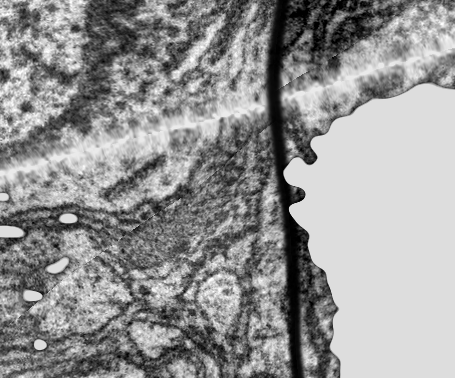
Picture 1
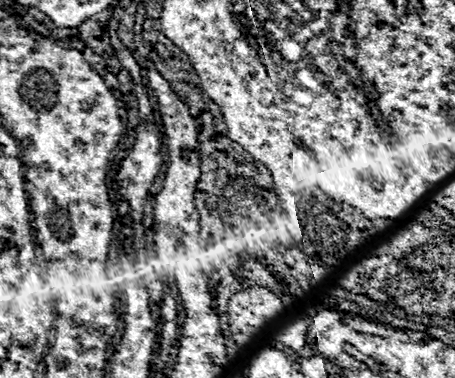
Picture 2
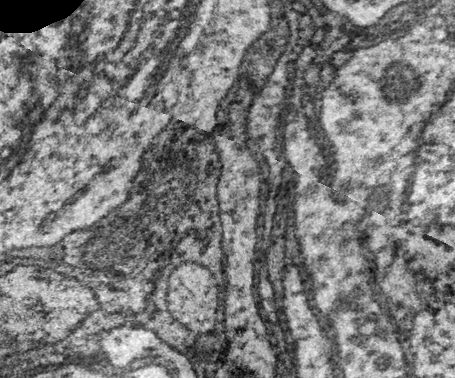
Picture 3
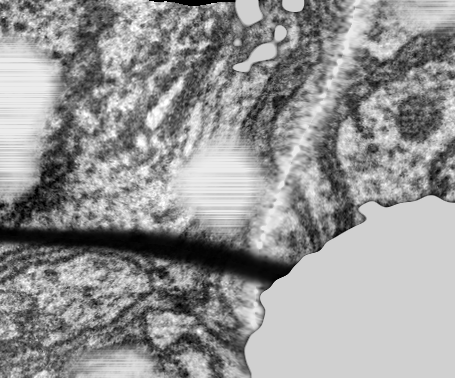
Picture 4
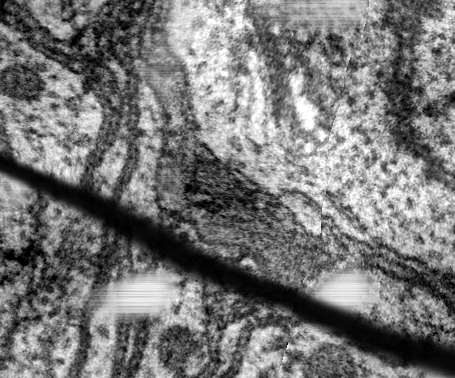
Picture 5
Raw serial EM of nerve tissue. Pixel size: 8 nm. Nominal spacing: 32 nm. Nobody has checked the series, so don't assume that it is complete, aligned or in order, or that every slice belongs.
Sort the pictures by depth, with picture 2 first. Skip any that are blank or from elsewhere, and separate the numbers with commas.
2, 3, 4, 1, 5

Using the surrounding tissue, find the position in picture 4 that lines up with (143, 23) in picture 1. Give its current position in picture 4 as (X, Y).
(93, 88)

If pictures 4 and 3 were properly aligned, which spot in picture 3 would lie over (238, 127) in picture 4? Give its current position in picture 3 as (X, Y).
(214, 109)

